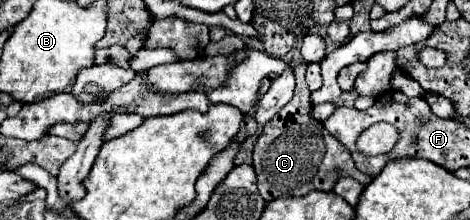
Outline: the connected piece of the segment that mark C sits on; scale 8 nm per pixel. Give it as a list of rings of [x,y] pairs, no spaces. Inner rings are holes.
[[[295,66],[297,86],[293,100],[281,108],[263,128],[263,134],[255,142],[253,150],[253,166],[259,178],[259,194],[271,202],[281,196],[305,196],[311,190],[333,190],[339,178],[351,176],[361,184],[369,184],[373,178],[359,172],[351,158],[351,152],[329,132],[325,132],[323,124],[309,116],[311,90],[305,82],[305,66]]]

